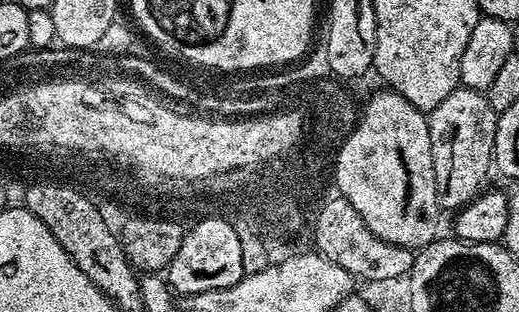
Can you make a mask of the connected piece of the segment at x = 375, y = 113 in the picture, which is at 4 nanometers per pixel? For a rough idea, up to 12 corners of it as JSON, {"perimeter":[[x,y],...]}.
{"perimeter":[[380,89],[337,150],[340,198],[391,245],[438,238],[426,112]]}

